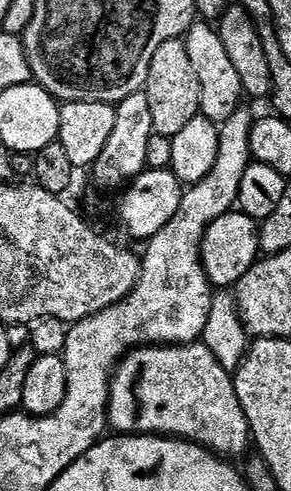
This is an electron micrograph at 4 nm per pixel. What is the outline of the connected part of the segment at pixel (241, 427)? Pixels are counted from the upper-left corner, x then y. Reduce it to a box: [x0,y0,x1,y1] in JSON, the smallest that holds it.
[107,342,251,458]

